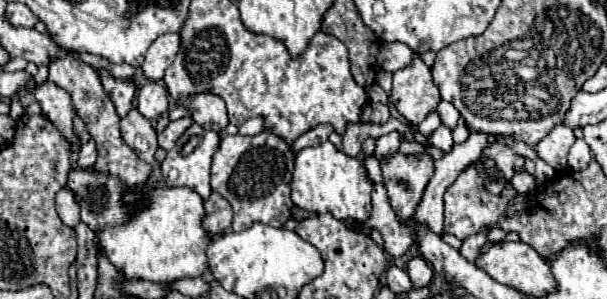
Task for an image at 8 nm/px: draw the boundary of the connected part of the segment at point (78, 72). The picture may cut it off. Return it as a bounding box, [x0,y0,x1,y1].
[48,55,150,187]

